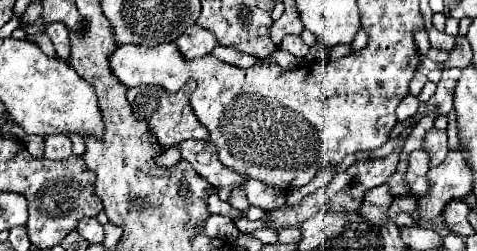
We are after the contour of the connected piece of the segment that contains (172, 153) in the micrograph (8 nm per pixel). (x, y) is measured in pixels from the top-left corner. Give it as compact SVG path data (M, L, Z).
M172 146L168 148L166 153L161 154L156 159L156 164L160 167L172 167L175 165L181 158L180 151L177 147Z

